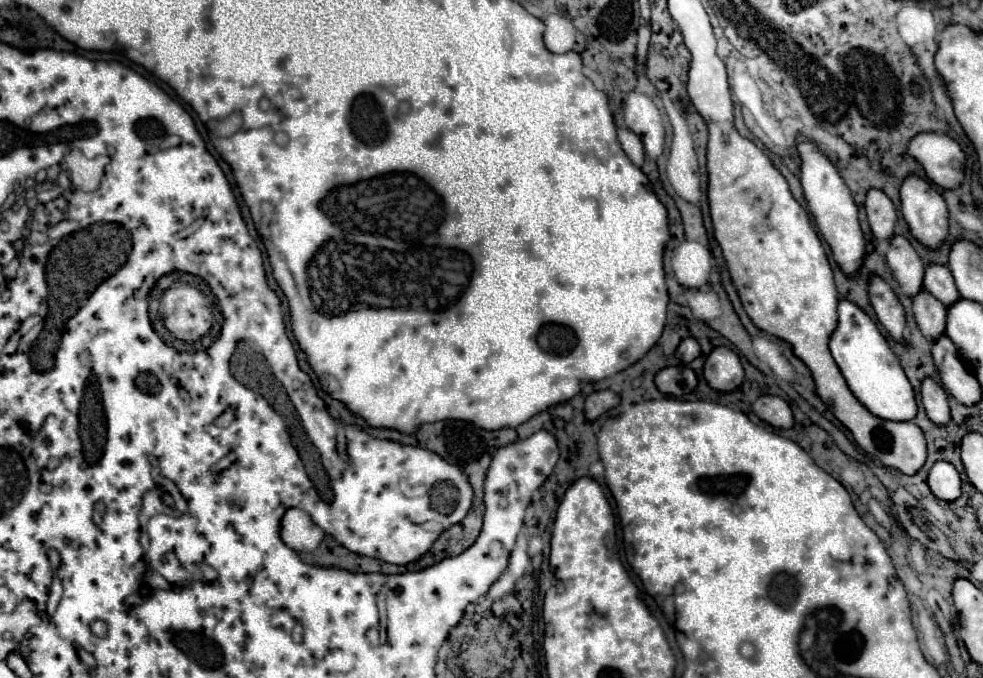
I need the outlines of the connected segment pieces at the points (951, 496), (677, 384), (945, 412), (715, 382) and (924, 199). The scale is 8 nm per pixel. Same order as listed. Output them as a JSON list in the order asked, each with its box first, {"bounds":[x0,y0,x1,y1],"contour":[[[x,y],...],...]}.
[{"bounds":[928,462,962,502],"contour":[[[936,462],[928,474],[928,486],[936,498],[952,502],[960,496],[962,482],[960,482],[960,474],[952,464]]]},{"bounds":[656,366,698,396],"contour":[[[668,366],[656,374],[656,386],[662,394],[684,396],[696,388],[698,380],[690,366]]]},{"bounds":[920,378,950,424],"contour":[[[924,378],[920,394],[922,394],[922,404],[930,420],[934,420],[934,424],[946,424],[946,420],[950,420],[946,390],[932,378]]]},{"bounds":[704,346,744,390],"contour":[[[724,346],[714,348],[704,362],[704,378],[714,390],[736,390],[744,380],[744,368],[740,364],[738,354]]]},{"bounds":[900,174,948,248],"contour":[[[908,174],[900,186],[900,202],[912,236],[928,248],[938,248],[948,234],[944,198],[918,174]]]}]

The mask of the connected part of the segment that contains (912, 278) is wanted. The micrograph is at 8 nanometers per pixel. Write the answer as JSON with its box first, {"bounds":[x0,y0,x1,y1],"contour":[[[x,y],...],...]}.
{"bounds":[886,234,924,296],"contour":[[[896,234],[890,238],[886,262],[888,262],[890,270],[894,272],[896,280],[900,282],[900,288],[904,294],[914,296],[920,292],[924,264],[920,260],[920,256],[916,254],[916,250],[912,248],[912,244],[904,236]]]}

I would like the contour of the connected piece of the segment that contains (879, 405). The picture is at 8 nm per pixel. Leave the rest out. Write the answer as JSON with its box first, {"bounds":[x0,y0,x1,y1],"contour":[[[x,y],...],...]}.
{"bounds":[830,300,916,420],"contour":[[[840,300],[838,304],[838,326],[830,336],[830,352],[842,370],[854,396],[878,418],[884,420],[912,420],[916,416],[914,388],[908,382],[896,354],[888,346],[886,338],[880,334],[878,326],[864,314],[856,304]]]}

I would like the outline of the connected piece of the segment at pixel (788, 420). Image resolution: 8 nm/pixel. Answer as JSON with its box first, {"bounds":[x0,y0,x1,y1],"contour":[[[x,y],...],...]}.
{"bounds":[752,396,794,428],"contour":[[[760,396],[752,404],[752,410],[760,420],[774,428],[792,428],[794,424],[794,416],[788,402],[778,396]]]}

